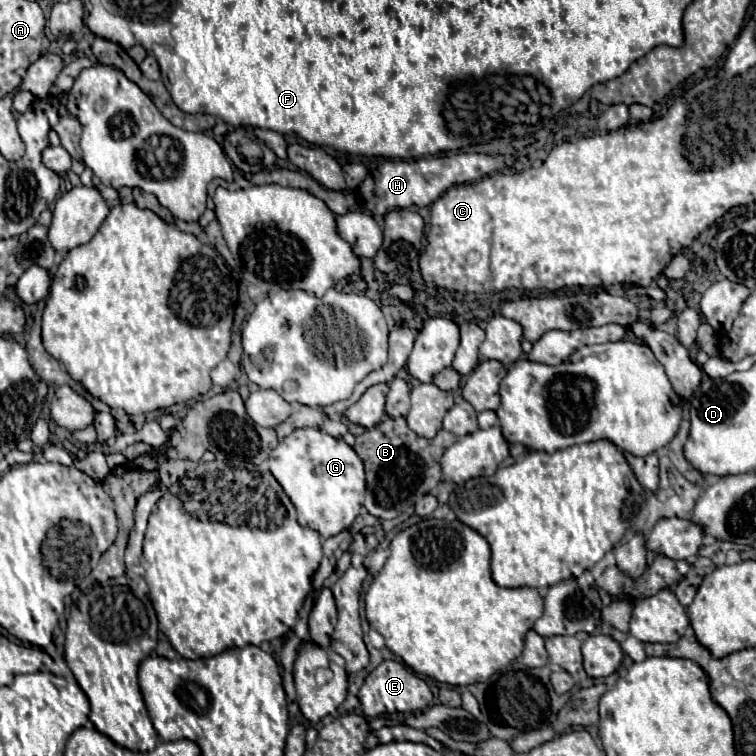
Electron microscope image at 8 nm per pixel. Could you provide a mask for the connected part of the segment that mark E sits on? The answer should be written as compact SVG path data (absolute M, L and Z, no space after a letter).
M384 660L370 676L366 677L362 687L372 688L360 689L358 693L363 715L368 718L375 718L383 713L420 712L432 704L432 692L428 684L396 660Z

